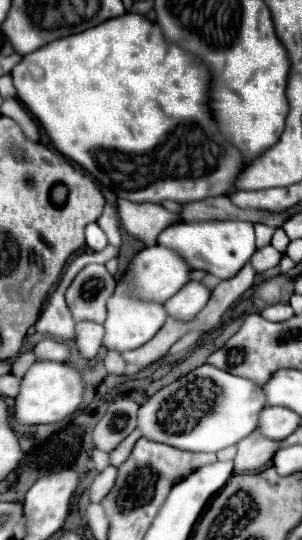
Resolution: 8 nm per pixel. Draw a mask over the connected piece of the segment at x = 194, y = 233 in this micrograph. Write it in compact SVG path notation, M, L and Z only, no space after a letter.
M201 220L201 222L177 222L165 228L157 244L179 252L187 264L195 270L205 270L221 280L237 274L255 252L255 232L251 222L235 220Z

